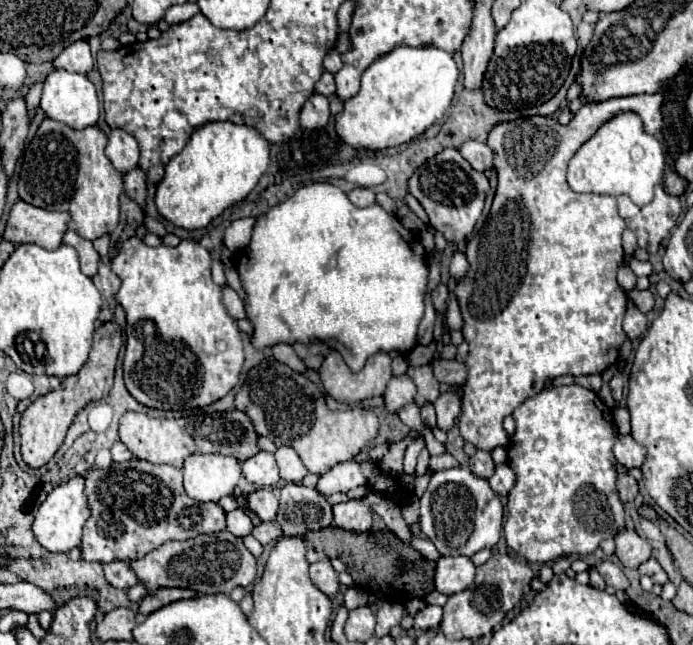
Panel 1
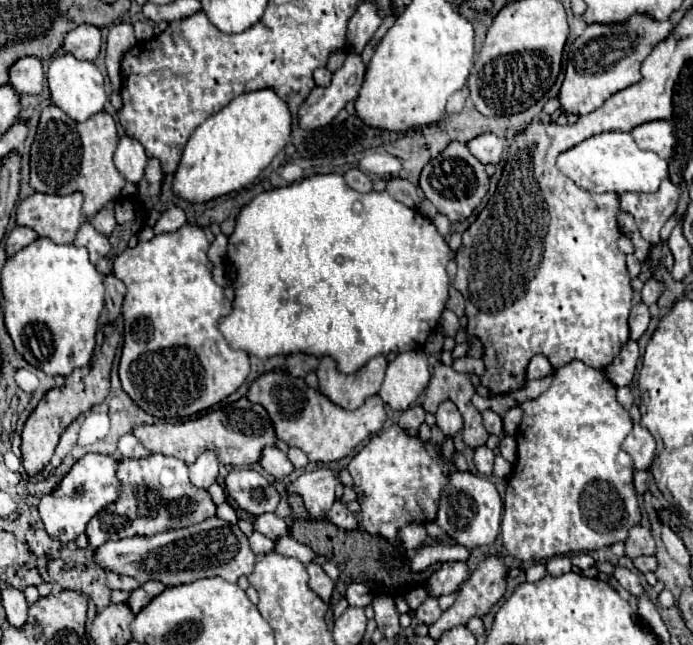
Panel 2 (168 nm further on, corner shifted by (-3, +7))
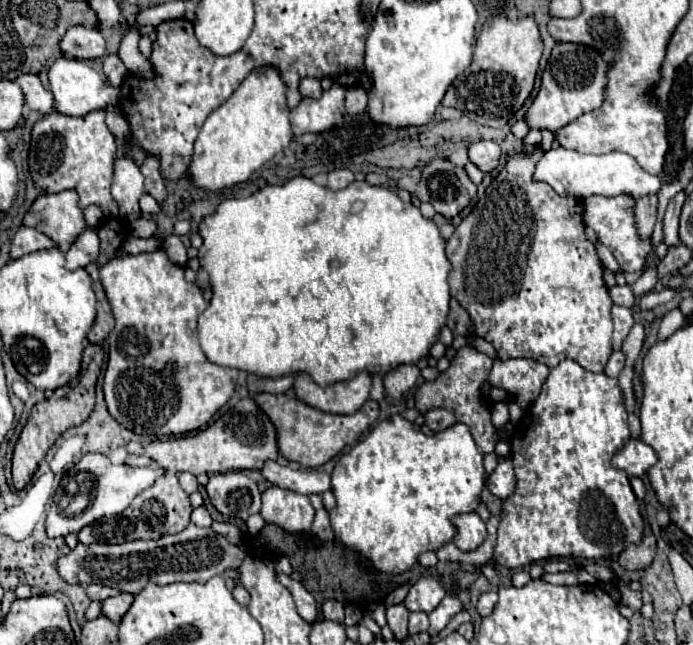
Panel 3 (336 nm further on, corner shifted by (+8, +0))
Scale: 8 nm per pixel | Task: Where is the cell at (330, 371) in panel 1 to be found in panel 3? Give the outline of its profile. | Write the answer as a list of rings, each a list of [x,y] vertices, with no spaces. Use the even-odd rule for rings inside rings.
[[[300,372],[294,380],[294,390],[298,400],[322,412],[354,414],[370,398],[372,376],[368,372],[360,372],[352,380],[322,388],[310,378],[310,374]]]

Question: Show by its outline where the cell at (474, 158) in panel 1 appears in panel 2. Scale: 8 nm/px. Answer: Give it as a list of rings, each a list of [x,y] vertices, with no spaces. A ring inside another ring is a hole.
[[[483,133],[475,139],[471,139],[467,143],[467,147],[471,149],[471,153],[483,163],[491,163],[491,165],[497,165],[503,157],[503,149],[505,149],[505,141],[497,135],[491,135],[491,133]]]

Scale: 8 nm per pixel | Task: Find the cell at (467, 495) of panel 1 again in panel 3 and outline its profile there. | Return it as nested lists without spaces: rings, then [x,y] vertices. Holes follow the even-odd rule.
[[[476,512],[458,514],[456,518],[452,518],[452,524],[456,528],[454,544],[460,550],[476,550],[486,538],[486,524]]]

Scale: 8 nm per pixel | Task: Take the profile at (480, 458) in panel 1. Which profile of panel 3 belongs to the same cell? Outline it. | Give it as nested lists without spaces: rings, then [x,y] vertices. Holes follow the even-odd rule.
[[[396,414],[382,420],[364,440],[360,440],[336,462],[332,472],[336,508],[330,512],[330,522],[336,538],[344,546],[364,554],[376,566],[376,570],[400,574],[416,564],[418,554],[426,550],[438,550],[456,536],[456,528],[450,524],[450,518],[462,512],[474,512],[482,488],[482,454],[476,450],[468,426],[454,424],[434,436],[426,436],[416,432],[406,418]]]

